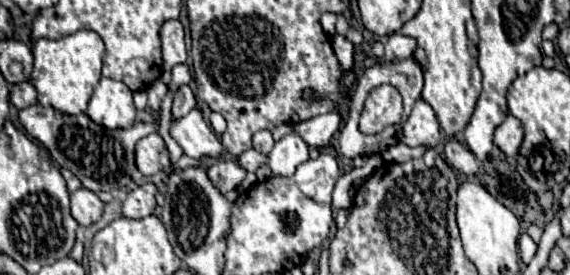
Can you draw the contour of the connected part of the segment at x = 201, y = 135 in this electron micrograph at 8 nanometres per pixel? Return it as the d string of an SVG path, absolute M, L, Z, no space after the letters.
M193 109L185 117L173 119L171 129L169 129L171 137L179 143L183 153L193 159L221 157L223 145L215 137L213 129L199 115L201 115L199 109Z

